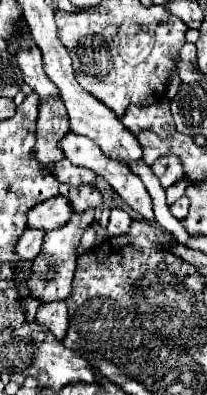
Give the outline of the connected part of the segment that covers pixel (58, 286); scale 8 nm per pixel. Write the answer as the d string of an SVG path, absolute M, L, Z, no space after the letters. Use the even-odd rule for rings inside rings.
M85 210L81 214L73 214L71 220L63 228L57 228L53 232L45 234L43 254L39 258L35 258L35 262L31 266L31 278L27 282L31 288L31 296L39 298L41 304L69 298L71 280L73 280L73 272L75 272L75 262L77 262L77 246L79 246L79 240L81 240L81 234L85 232L85 228L93 222L93 212L95 210Z

